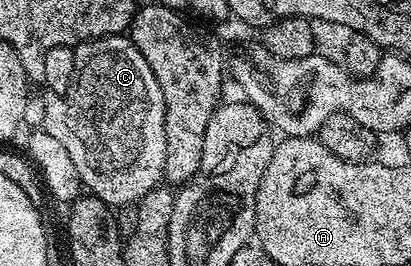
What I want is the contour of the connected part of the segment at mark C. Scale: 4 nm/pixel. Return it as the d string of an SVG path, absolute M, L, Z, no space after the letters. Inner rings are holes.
M109 34L106 38L93 38L90 42L79 43L75 47L74 53L76 55L72 58L72 83L69 84L68 91L61 98L49 97L47 99L43 129L47 130L50 136L54 136L54 140L58 140L58 144L62 144L62 148L66 148L70 160L74 160L74 168L78 168L78 176L81 183L87 189L89 186L92 189L89 191L95 197L101 198L109 208L119 208L139 203L140 198L146 196L146 192L150 192L155 186L161 185L164 177L164 165L166 164L166 120L164 119L162 88L158 88L158 80L154 76L154 72L150 72L150 64L146 64L142 52L138 52L138 48L132 45L131 37Z

